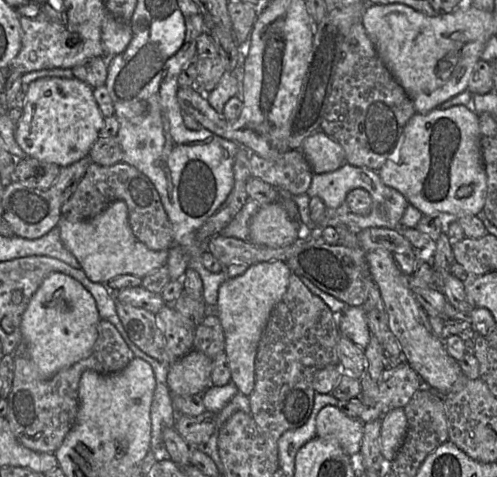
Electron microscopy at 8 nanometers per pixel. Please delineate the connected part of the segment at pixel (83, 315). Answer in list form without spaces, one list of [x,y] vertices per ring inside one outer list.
[[[60,272],[49,273],[22,315],[22,341],[42,376],[50,378],[90,355],[100,320],[94,297],[80,282]]]

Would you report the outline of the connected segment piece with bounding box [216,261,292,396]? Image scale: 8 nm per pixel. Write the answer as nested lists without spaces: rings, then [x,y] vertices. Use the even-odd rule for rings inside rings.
[[[283,261],[262,262],[249,266],[240,276],[227,278],[218,290],[217,316],[225,336],[225,353],[231,381],[239,392],[250,396],[255,385],[255,359],[258,344],[271,312],[287,291],[292,274]]]

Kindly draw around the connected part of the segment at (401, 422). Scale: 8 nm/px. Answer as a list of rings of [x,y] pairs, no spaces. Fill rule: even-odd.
[[[395,408],[381,418],[380,450],[384,459],[392,461],[407,433],[407,418],[403,408]]]

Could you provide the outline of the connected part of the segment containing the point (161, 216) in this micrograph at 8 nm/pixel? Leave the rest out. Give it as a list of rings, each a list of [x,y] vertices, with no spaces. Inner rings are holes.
[[[123,162],[108,167],[91,163],[75,191],[61,207],[61,217],[71,222],[92,219],[118,200],[126,203],[129,224],[140,242],[153,251],[172,247],[172,226],[158,192],[144,174]]]

